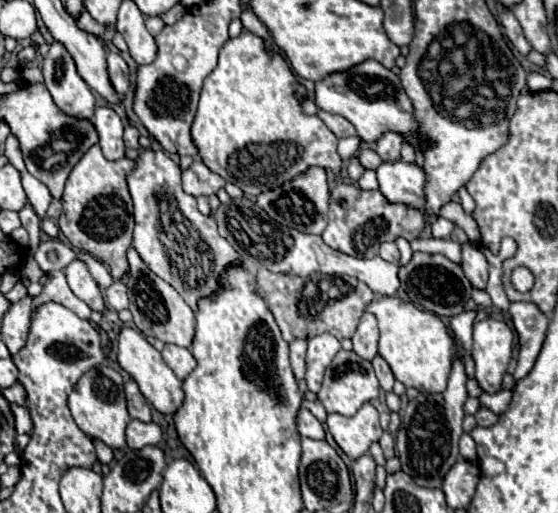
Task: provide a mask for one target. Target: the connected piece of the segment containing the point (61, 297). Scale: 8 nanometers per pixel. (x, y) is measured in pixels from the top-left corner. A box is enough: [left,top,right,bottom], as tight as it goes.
[32,271,90,319]

